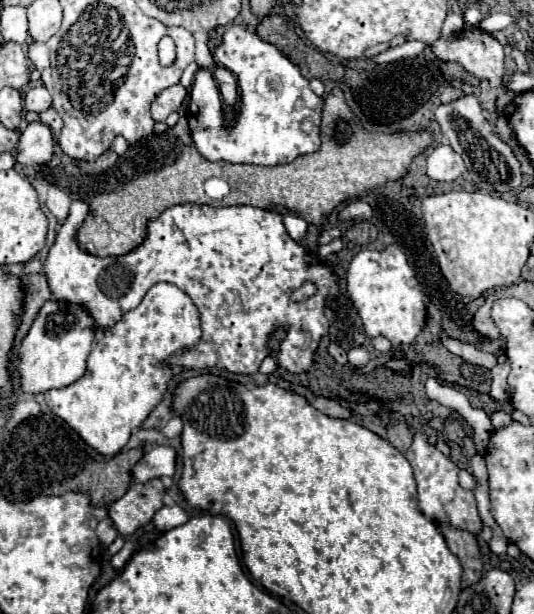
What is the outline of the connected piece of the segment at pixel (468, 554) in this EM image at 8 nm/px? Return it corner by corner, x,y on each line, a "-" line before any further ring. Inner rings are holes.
439,523
439,529
441,529
451,553
455,557
459,557
459,561
461,561
461,567
463,567
461,585
463,587
473,585
473,581
477,581
477,577
481,577
481,573
483,573
483,561
481,561
477,537
463,529
455,529
449,523

